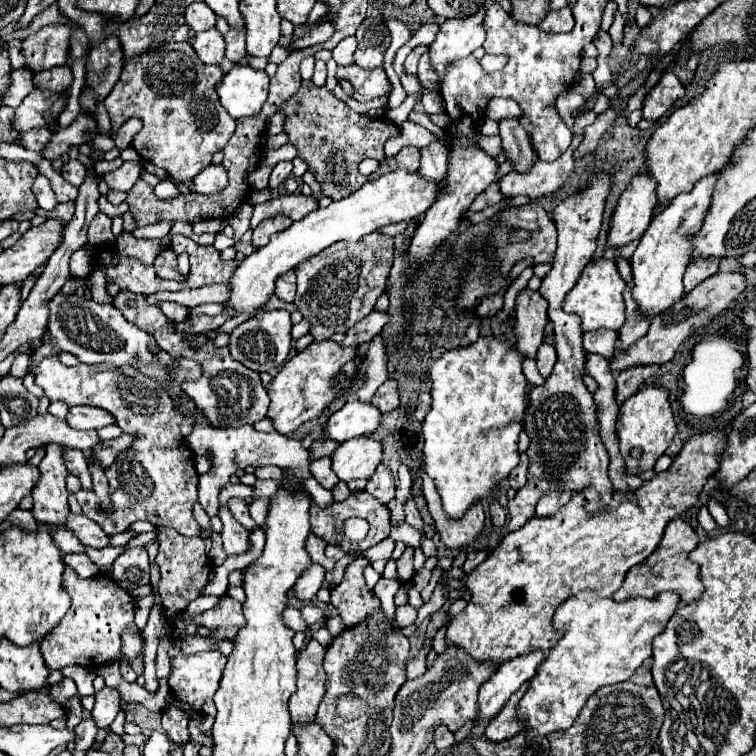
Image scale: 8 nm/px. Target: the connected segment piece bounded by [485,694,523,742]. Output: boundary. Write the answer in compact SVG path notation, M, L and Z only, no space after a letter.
M513 694L507 704L503 706L503 710L489 722L489 726L485 728L485 738L491 742L503 742L507 738L513 738L517 732L521 732L521 724L515 718L515 702L519 700L519 694Z

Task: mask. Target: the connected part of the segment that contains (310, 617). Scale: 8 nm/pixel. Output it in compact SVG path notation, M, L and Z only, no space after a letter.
M307 604L307 606L303 606L303 608L301 608L301 616L303 616L305 624L307 624L307 626L311 626L311 624L313 624L313 622L317 622L319 618L323 618L323 616L325 616L325 612L323 612L323 608L319 608L319 606L315 606L315 604Z

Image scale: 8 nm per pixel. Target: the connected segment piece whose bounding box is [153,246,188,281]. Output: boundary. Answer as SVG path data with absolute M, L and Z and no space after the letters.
M165 246L159 254L157 254L157 258L155 258L155 262L153 262L153 266L155 266L155 272L157 272L157 276L167 280L186 280L187 276L181 276L177 268L177 254L175 254L175 250L171 248L171 246Z

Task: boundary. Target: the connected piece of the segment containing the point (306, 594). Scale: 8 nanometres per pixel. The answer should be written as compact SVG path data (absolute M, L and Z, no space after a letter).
M311 564L301 576L299 580L295 582L295 586L291 588L293 592L293 598L307 604L315 598L317 590L321 588L321 582L323 582L323 574L325 574L325 568L319 566L319 564Z

